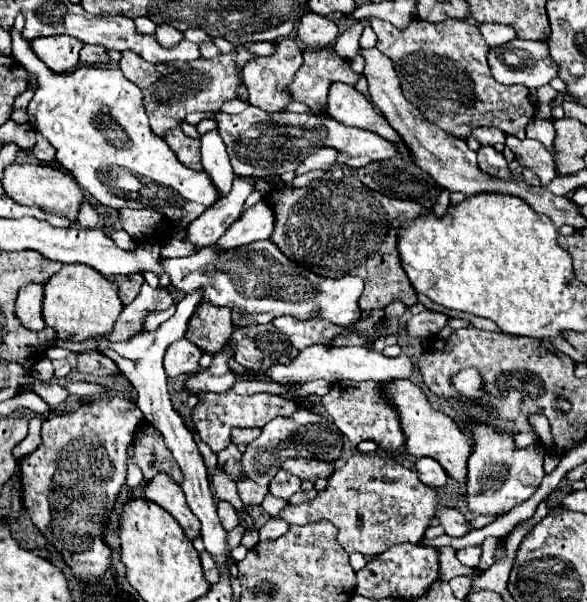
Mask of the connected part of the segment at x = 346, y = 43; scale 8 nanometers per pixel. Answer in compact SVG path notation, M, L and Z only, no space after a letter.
M355 22L353 26L349 26L345 32L341 32L335 40L335 52L345 58L345 60L353 60L359 54L359 36L363 32L363 28L359 30L359 24L365 26L363 22Z

